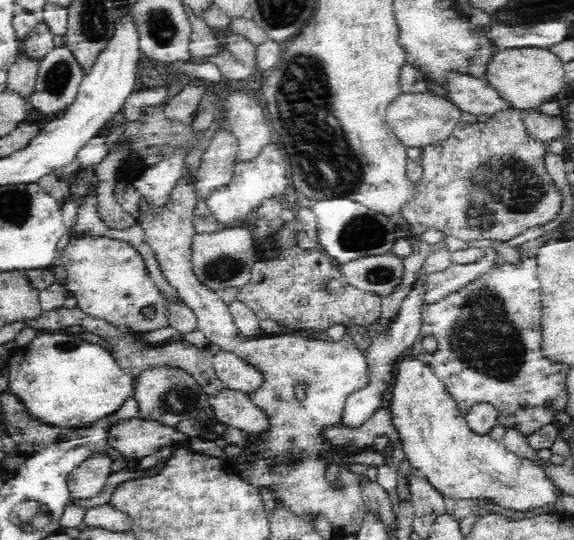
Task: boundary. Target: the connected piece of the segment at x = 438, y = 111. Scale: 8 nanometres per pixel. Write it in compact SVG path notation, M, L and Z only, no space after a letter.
M430 90L423 93L402 92L386 109L386 120L403 146L421 149L448 139L461 122L461 110Z

